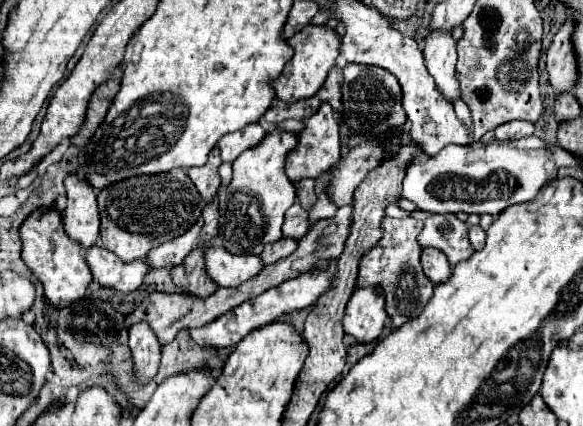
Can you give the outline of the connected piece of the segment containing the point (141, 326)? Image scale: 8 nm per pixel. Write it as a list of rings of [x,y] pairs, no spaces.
[[[135,323],[129,329],[129,349],[133,353],[133,371],[137,383],[147,383],[157,375],[161,347],[147,323]]]

